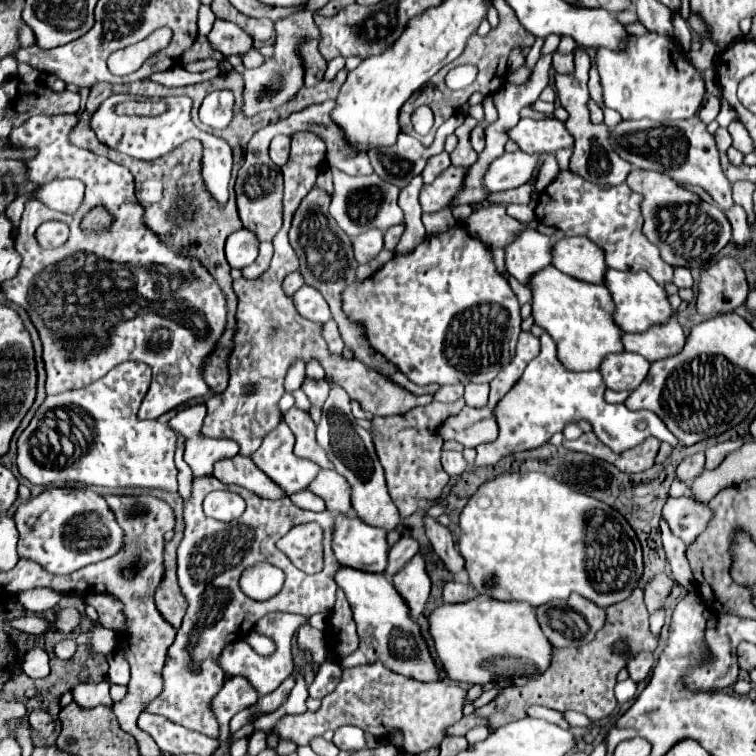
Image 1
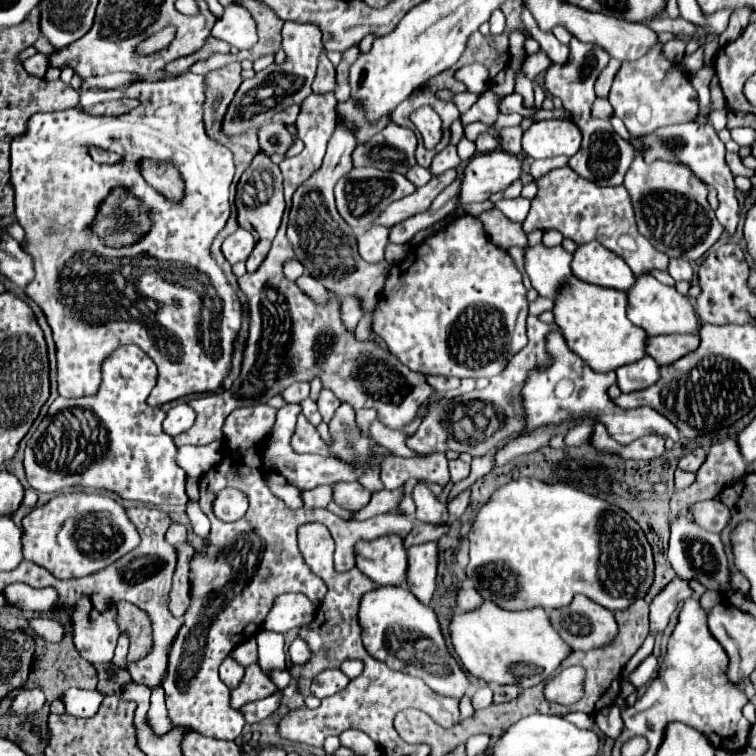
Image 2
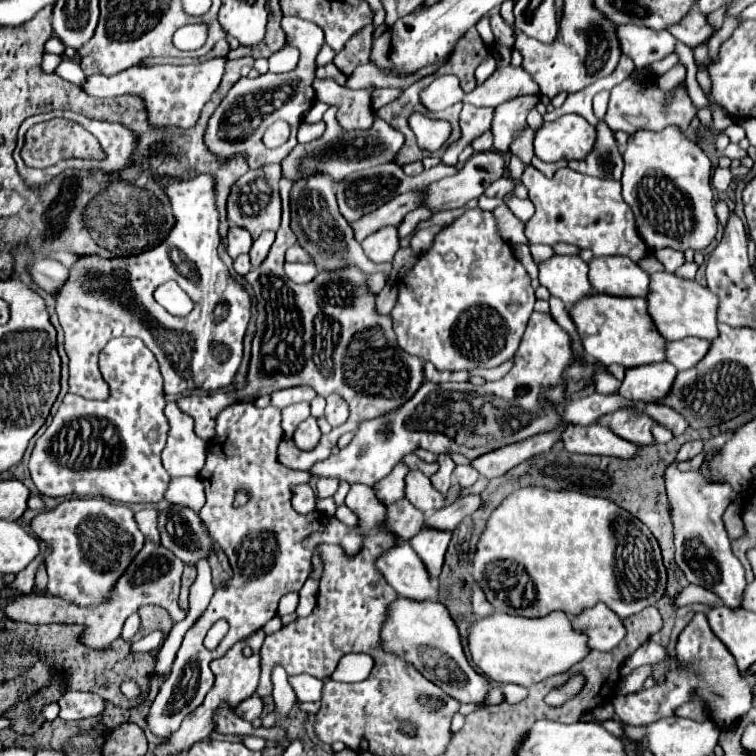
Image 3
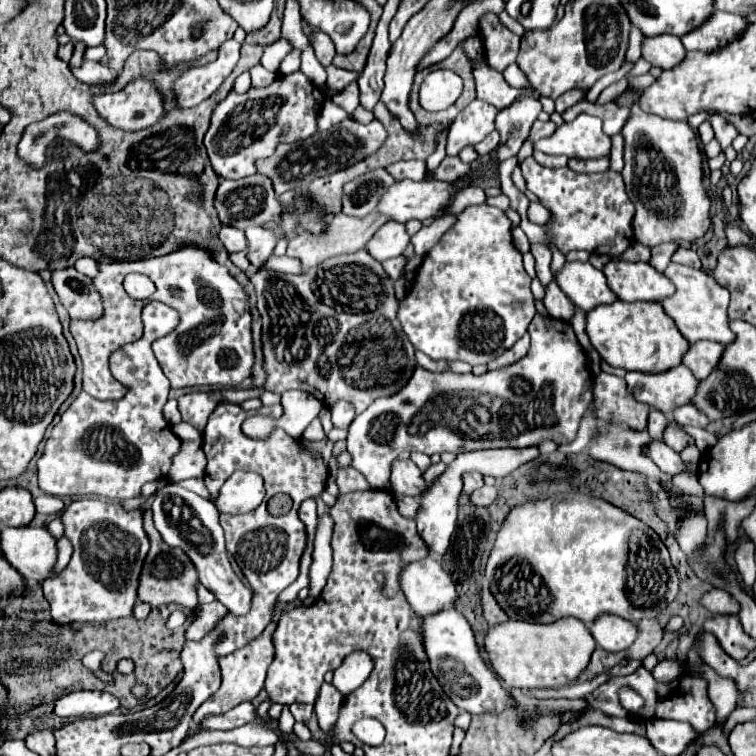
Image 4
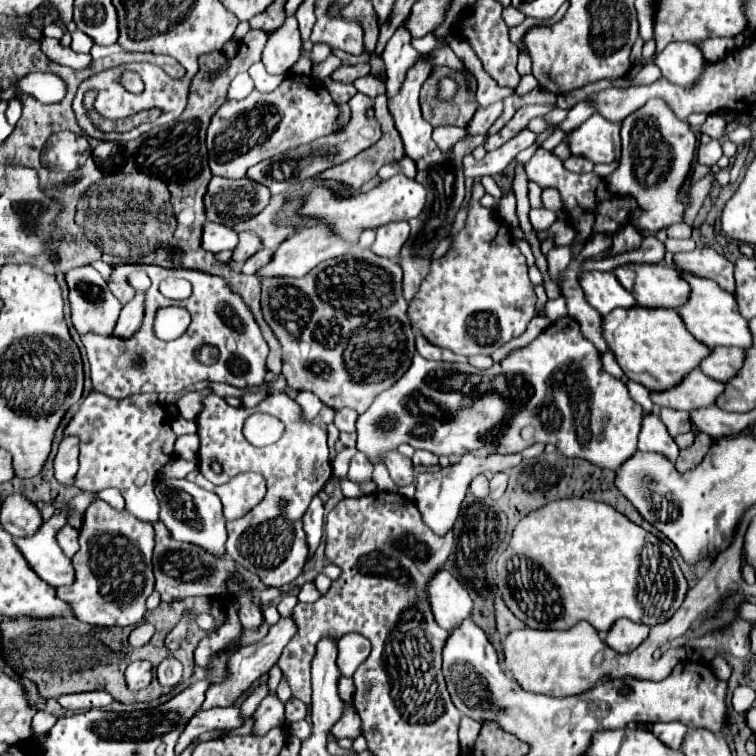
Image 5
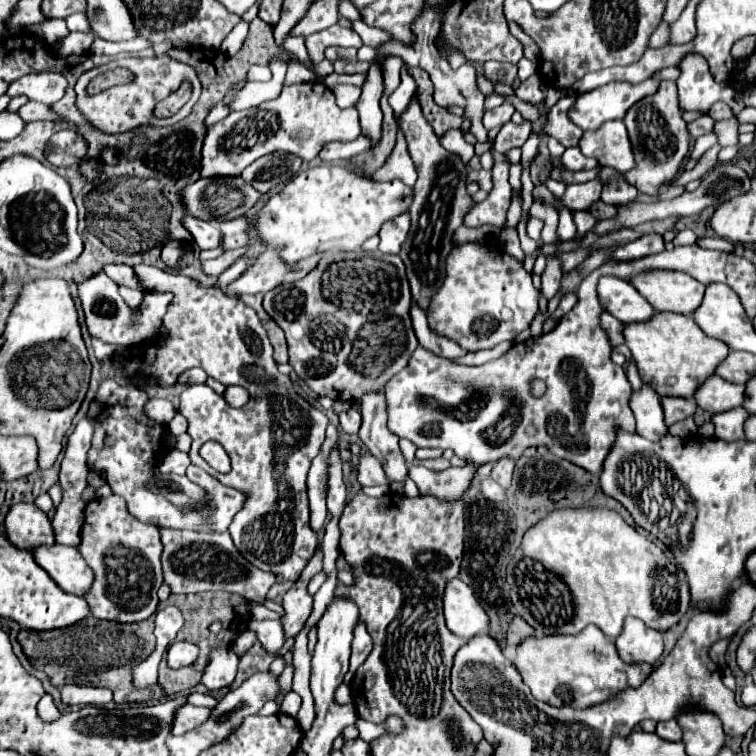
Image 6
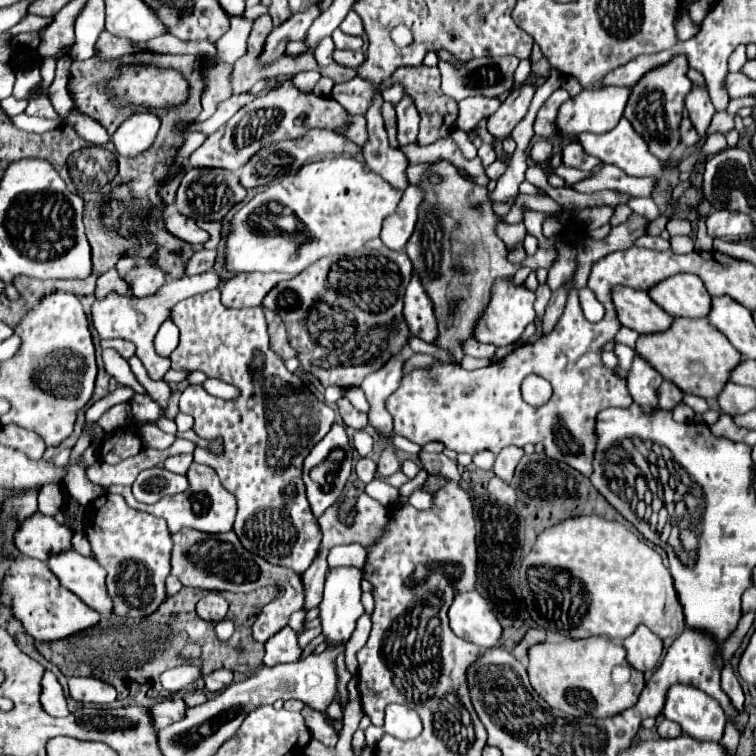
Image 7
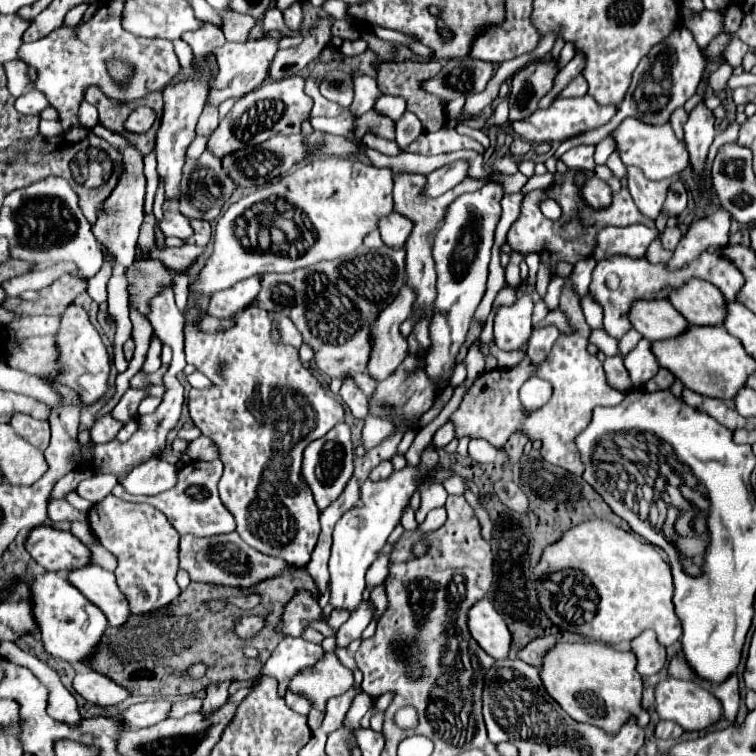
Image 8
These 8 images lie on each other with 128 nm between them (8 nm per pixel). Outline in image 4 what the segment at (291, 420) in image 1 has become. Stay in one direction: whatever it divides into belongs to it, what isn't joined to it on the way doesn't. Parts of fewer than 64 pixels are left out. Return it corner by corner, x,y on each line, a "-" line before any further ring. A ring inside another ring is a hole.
314,418
314,420
310,422
310,426
304,430
304,440
316,442
316,440
324,440
324,438
326,438
326,434
324,434
324,430
322,430
320,418

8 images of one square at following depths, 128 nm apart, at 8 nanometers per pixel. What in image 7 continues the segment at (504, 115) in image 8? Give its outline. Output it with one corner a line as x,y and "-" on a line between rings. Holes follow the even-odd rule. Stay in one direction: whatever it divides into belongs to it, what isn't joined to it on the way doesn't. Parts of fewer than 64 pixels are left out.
483,143
478,148
478,157
482,160
483,165
489,166
494,160
496,160
496,154
493,147
489,144

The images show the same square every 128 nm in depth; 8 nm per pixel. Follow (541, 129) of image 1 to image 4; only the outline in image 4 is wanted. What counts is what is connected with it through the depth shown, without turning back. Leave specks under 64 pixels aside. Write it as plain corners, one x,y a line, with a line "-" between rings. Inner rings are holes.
580,114
572,122
564,122
550,138
534,144
534,150
546,154
566,154
568,158
600,158
612,148
610,136
602,130
602,120
590,114

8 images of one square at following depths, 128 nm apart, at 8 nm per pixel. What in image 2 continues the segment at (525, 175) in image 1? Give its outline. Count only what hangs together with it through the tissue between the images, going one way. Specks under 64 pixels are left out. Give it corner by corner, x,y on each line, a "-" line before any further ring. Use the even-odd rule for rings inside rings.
504,150
474,156
464,168
464,178
458,192
458,204
484,202
490,194
508,188
520,178
522,160

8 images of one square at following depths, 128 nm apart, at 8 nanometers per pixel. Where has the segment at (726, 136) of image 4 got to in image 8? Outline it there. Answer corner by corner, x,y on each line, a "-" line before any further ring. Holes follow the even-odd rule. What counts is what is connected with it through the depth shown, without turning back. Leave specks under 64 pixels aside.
678,108
676,112
672,112
672,116
670,116
670,122
672,122
672,128
674,128
674,132
676,132
676,136
680,138
680,140
684,140
684,132
682,132
682,126
684,126
684,122
688,120
688,112
684,110
684,108

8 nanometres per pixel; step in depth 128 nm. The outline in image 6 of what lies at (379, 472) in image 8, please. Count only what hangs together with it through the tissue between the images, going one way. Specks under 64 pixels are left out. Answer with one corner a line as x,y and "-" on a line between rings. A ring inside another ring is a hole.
384,390
364,394
362,398
362,428
358,432
362,444
376,456
390,480
406,480
406,460
398,448
398,436
386,426
386,398

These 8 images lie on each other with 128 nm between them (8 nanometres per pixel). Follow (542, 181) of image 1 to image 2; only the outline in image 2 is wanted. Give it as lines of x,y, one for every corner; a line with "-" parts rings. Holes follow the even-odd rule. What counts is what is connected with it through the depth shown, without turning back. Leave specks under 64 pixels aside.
558,156
558,158
548,158
548,160
534,160
532,162
532,176
534,178
540,178
544,176
546,172
554,170
554,168
560,168
560,166
566,166
568,164
568,158
564,156

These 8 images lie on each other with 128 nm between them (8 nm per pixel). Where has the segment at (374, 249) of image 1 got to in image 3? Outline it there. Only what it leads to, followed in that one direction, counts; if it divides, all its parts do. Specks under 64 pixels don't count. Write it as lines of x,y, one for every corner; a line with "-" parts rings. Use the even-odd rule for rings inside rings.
386,226
380,228
378,232
370,234
364,242
362,248
366,252
366,256
380,264
380,262
392,262
394,254
400,248
400,238
398,238
398,228
396,226

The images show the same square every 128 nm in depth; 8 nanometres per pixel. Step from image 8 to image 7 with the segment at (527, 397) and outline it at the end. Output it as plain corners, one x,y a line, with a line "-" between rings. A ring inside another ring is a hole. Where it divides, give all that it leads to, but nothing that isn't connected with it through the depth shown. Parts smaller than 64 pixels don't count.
528,376
522,382
522,396
528,404
546,404
552,396
552,386
540,376

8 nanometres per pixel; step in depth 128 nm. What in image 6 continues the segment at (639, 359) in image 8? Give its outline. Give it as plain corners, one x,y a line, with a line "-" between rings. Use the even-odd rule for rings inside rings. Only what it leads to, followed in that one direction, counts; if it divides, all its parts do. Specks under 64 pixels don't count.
642,384
640,390
632,392
630,408
636,416
636,430
640,436
648,440
658,440
662,434
668,432
662,416
660,394
650,384

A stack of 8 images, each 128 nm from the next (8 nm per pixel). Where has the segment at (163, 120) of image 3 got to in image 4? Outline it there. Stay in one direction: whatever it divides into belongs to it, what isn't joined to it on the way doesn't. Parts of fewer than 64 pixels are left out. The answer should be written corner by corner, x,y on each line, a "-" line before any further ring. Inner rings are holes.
228,40
218,48
218,58
206,66
190,66
174,84
180,108
198,106
204,98
212,96
222,80
232,72
240,58
240,44
-
82,60
80,70
82,70
80,72
82,82
110,82
112,80
112,70
108,70
108,66
100,64
98,60

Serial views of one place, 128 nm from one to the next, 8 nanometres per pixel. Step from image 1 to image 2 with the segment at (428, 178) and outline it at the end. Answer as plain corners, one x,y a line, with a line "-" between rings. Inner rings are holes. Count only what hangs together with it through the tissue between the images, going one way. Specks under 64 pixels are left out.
446,148
446,150
442,150
440,154
434,156
432,166
430,166
430,172
434,176
438,176
438,174
442,174
442,172
446,172
450,168
458,168
458,166
460,166
460,160
458,160
456,150
454,148

